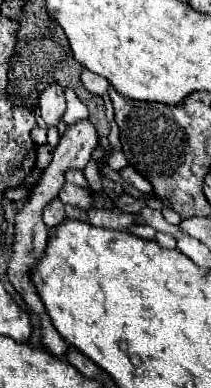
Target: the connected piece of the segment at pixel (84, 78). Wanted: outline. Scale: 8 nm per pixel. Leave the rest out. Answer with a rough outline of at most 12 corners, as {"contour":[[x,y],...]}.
{"contour":[[83,69],[81,83],[93,95],[103,95],[109,81]]}

